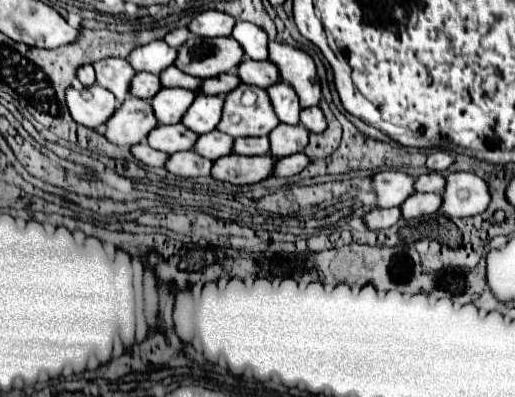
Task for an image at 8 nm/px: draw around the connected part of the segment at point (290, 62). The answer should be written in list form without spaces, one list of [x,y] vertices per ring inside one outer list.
[[[270,42],[268,50],[270,50],[268,60],[274,62],[274,66],[278,66],[280,78],[294,88],[294,92],[300,98],[300,104],[304,108],[316,106],[322,94],[320,94],[320,82],[316,78],[316,66],[312,58],[298,48],[292,48],[288,44],[278,44],[278,42]]]

